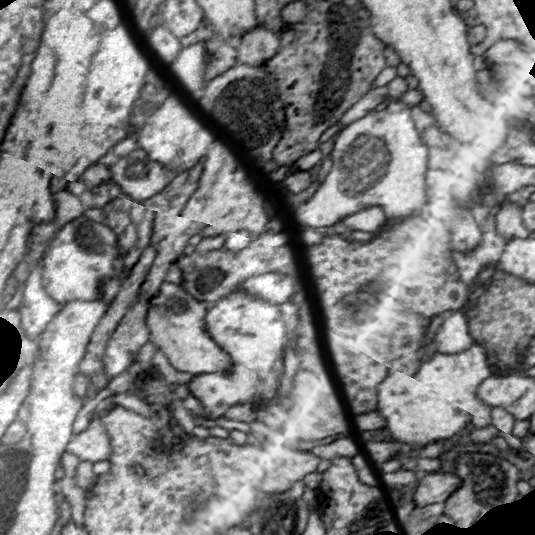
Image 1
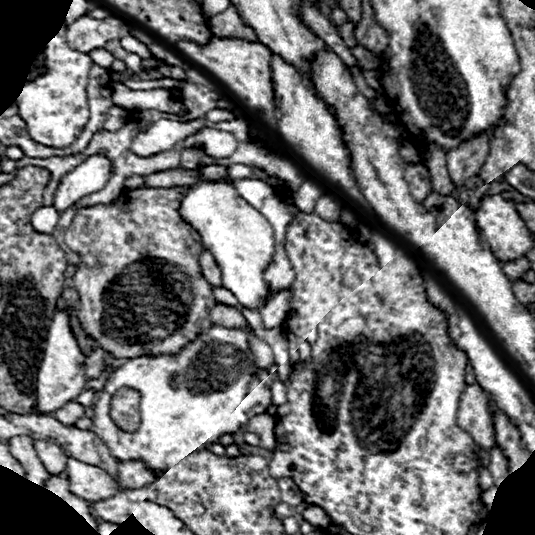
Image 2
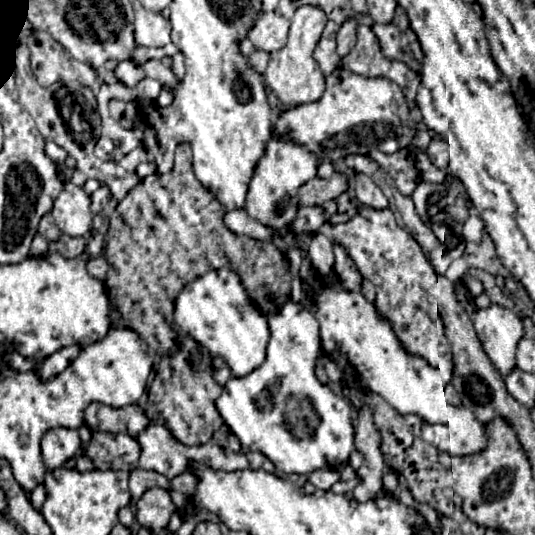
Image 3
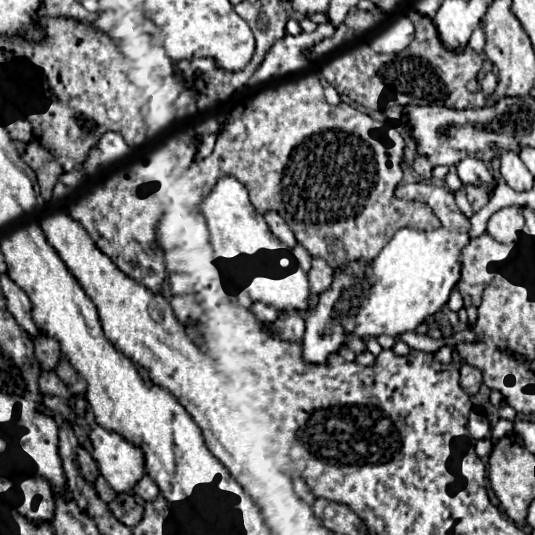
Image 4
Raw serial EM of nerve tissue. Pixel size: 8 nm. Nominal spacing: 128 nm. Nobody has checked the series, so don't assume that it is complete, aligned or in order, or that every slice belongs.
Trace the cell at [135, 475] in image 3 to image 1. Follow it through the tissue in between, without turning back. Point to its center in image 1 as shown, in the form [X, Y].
[509, 224]

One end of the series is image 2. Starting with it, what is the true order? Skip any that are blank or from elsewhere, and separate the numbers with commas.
2, 4, 1, 3

